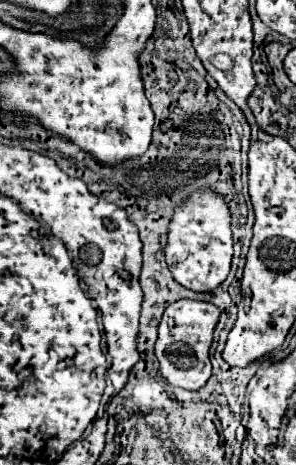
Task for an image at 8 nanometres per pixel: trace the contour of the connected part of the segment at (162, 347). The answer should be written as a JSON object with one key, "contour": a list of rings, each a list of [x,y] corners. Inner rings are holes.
{"contour":[[[178,300],[164,310],[164,316],[158,326],[156,358],[160,362],[162,376],[178,388],[200,390],[210,378],[210,358],[208,350],[212,344],[212,332],[218,324],[220,308],[210,302],[198,300]]]}

